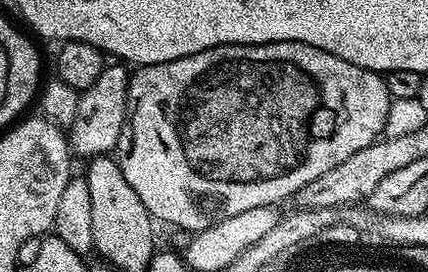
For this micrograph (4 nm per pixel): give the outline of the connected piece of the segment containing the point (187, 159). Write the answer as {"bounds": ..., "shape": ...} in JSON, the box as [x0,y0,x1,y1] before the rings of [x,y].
{"bounds":[114,41,391,233],"shape":[[[301,41],[214,47],[201,53],[193,53],[189,57],[181,57],[177,61],[139,67],[132,74],[127,94],[125,125],[121,129],[114,154],[119,160],[119,168],[125,181],[133,185],[137,197],[141,197],[145,204],[145,209],[149,209],[152,220],[160,224],[168,223],[168,228],[171,229],[179,228],[194,233],[209,229],[209,225],[217,225],[217,221],[225,221],[225,217],[237,217],[237,213],[245,213],[245,209],[275,207],[282,199],[290,200],[297,189],[301,189],[301,185],[309,185],[309,181],[321,177],[321,173],[341,165],[341,161],[353,157],[353,153],[358,153],[365,149],[365,145],[380,138],[391,101],[387,80],[380,72],[361,69],[349,61],[341,61],[341,57],[333,57],[333,53],[325,53],[325,49],[317,49]]]}

